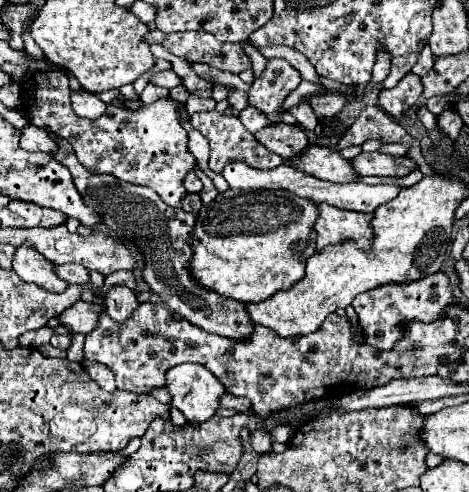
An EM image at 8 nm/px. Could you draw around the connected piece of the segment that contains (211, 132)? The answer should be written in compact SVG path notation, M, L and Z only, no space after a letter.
M200 112L200 114L190 114L190 124L208 138L210 142L210 168L214 172L220 172L228 162L232 160L244 160L246 164L254 168L274 168L280 166L284 160L278 154L268 152L256 138L254 134L246 134L242 122L232 116L232 114L220 114L220 112Z

